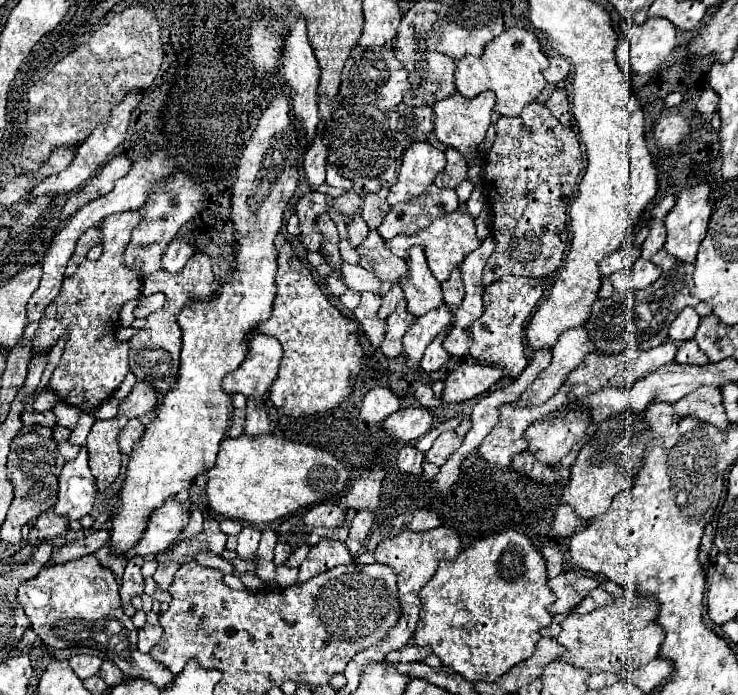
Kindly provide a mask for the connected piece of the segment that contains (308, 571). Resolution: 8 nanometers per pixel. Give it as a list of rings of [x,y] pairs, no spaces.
[[[323,540],[317,546],[311,546],[307,558],[299,566],[299,582],[307,582],[313,576],[319,576],[339,564],[351,564],[353,556],[345,542],[339,540]]]

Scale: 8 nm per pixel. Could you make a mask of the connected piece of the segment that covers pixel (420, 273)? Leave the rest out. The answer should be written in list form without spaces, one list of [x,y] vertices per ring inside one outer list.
[[[423,246],[409,248],[407,274],[401,282],[401,288],[405,292],[407,310],[413,316],[423,316],[425,312],[443,304],[441,284],[437,282],[437,278],[431,274],[431,270],[427,266]]]

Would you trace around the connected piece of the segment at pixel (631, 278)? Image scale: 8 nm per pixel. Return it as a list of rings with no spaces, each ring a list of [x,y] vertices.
[[[639,258],[635,264],[611,274],[609,278],[615,290],[623,292],[623,290],[633,290],[633,288],[645,288],[651,282],[655,282],[659,276],[661,276],[661,268],[657,268],[651,260]]]

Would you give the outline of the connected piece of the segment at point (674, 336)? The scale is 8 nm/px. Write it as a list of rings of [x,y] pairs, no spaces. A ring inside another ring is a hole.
[[[685,308],[679,312],[679,316],[671,322],[669,326],[669,338],[673,342],[685,342],[685,340],[691,340],[697,332],[697,326],[699,326],[701,318],[699,314],[695,312],[695,308]]]

